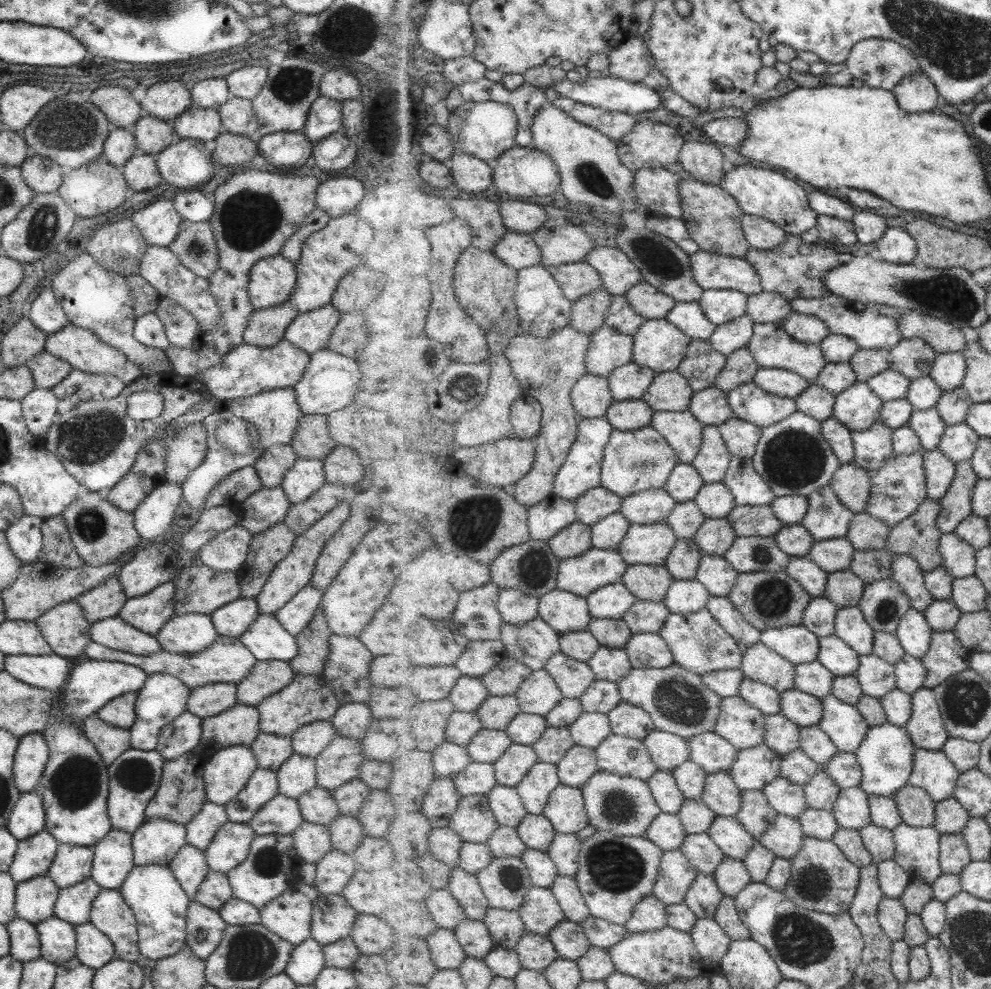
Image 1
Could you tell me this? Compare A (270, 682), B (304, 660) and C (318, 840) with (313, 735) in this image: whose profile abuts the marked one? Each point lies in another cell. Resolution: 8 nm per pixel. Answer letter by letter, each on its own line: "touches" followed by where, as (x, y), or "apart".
A: apart
B: apart
C: apart

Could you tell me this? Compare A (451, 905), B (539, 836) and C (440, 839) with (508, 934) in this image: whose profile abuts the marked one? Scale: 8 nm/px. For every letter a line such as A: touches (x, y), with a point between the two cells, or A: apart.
A: apart
B: apart
C: apart

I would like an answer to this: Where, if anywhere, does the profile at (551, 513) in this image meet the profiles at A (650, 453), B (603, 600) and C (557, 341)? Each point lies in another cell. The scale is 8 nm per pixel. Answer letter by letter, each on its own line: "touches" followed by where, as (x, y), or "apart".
A: apart
B: apart
C: touches (541, 501)

